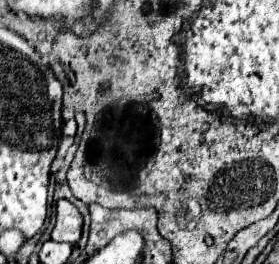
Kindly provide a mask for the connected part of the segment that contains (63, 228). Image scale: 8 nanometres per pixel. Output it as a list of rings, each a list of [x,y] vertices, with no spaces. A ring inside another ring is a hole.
[[[58,200],[56,206],[56,226],[50,234],[52,240],[56,242],[68,242],[76,244],[82,234],[82,216],[76,210],[76,206],[68,200]]]

